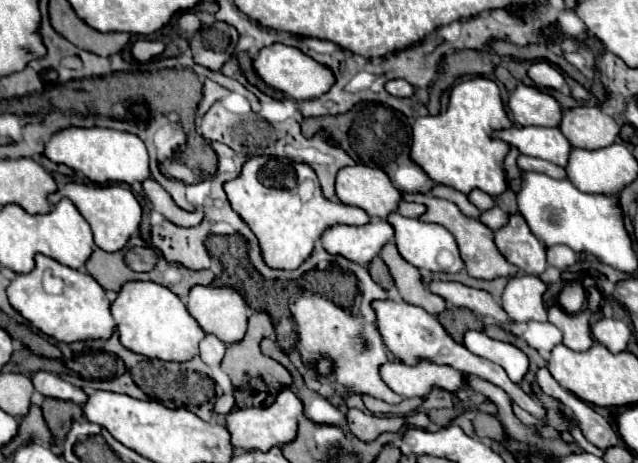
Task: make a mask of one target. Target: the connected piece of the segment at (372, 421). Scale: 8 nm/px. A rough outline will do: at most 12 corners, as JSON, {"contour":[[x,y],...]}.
{"contour":[[359,409],[347,411],[355,437],[373,441],[385,431],[397,433],[405,425],[429,427],[425,413],[381,417]]}

